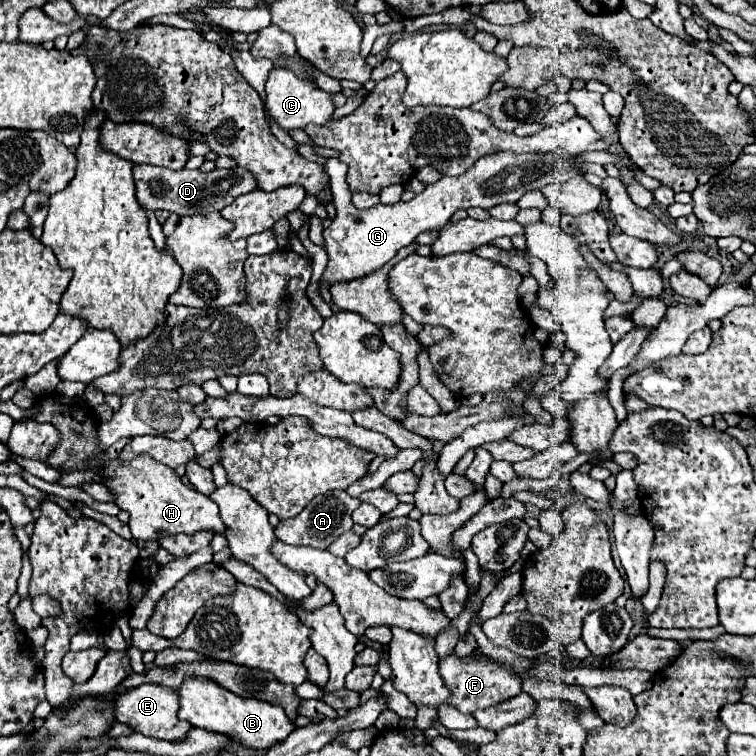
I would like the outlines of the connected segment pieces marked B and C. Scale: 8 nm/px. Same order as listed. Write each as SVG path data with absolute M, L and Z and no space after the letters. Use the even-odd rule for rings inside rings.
M198 676L184 678L182 686L178 686L176 692L180 696L180 710L178 710L180 720L186 720L202 730L228 734L230 738L250 748L270 748L272 744L284 740L294 730L294 722L286 718L286 712L280 706L254 698L242 698L222 688L212 678L198 678Z
M274 68L268 76L264 108L266 108L266 116L286 132L306 128L308 124L326 124L332 120L332 112L334 112L330 94L322 92L316 84L294 76L290 70L280 70L280 68Z

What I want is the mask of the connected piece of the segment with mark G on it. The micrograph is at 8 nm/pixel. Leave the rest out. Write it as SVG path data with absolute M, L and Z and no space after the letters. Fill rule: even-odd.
M496 152L480 158L468 172L462 176L442 176L438 182L428 184L424 192L414 196L410 202L396 202L392 206L378 204L372 210L358 210L348 200L348 184L346 172L348 166L338 158L326 158L324 170L330 178L332 200L336 206L336 218L324 230L324 250L328 254L328 264L324 276L318 282L320 286L334 286L338 282L352 282L354 278L362 278L372 270L380 270L394 254L412 244L418 234L426 230L440 230L450 222L456 210L468 210L470 206L492 208L504 202L516 202L528 190L542 190L554 182L566 182L576 176L578 166L570 166L568 160L572 156L564 154L510 154Z

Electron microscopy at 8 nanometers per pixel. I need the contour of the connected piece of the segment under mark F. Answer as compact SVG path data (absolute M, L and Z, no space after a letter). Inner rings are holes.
M450 654L448 658L440 660L440 676L444 678L446 686L452 690L450 704L464 714L472 714L478 708L488 708L492 704L504 702L522 692L522 682L518 676L510 674L508 670L498 670L498 668L490 666L488 662L482 662L482 660L478 662L470 656L456 658L454 654Z

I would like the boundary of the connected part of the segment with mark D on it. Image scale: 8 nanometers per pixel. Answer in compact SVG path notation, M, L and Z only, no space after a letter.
M136 164L132 172L134 172L134 184L136 184L136 198L144 210L160 208L160 210L168 210L180 216L220 212L230 202L234 202L234 198L256 188L254 176L240 166L230 168L230 170L212 170L212 172L200 172L200 170L176 170L174 172L162 166Z

